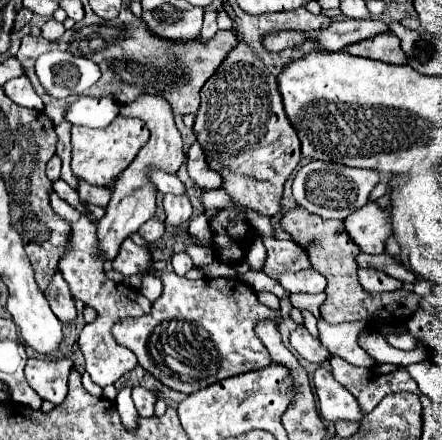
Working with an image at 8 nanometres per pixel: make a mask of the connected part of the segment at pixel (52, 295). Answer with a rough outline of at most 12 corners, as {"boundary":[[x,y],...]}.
{"boundary":[[57,271],[45,297],[57,319],[71,327],[77,309],[67,281]]}

